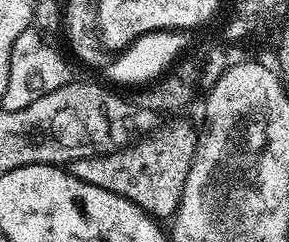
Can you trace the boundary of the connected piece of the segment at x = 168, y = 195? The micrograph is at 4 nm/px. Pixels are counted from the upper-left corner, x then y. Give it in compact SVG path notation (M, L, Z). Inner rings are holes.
M181 117L170 118L173 120L162 127L154 126L144 137L130 142L120 151L96 155L94 159L75 159L68 164L67 170L79 177L79 181L87 181L87 185L99 185L99 189L107 189L107 193L115 193L131 201L158 221L172 220L177 213L199 138L198 128L196 131L187 120L177 118Z

